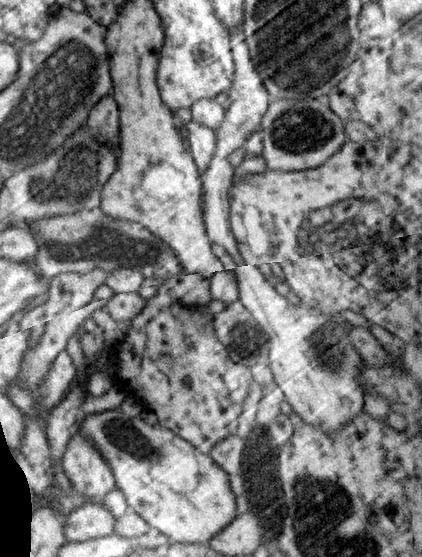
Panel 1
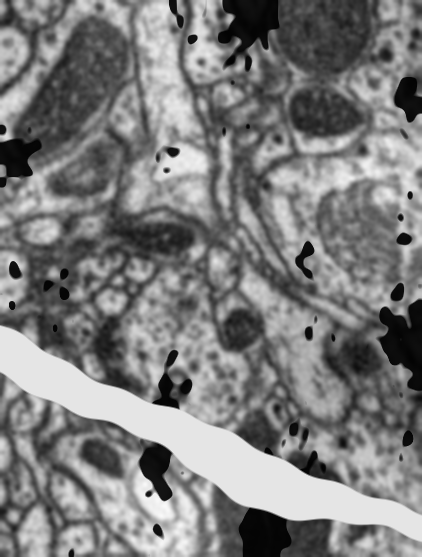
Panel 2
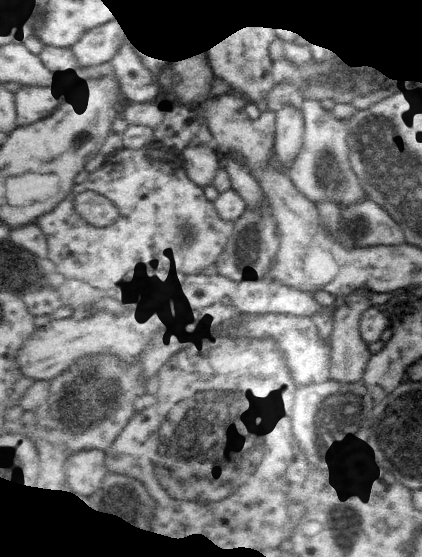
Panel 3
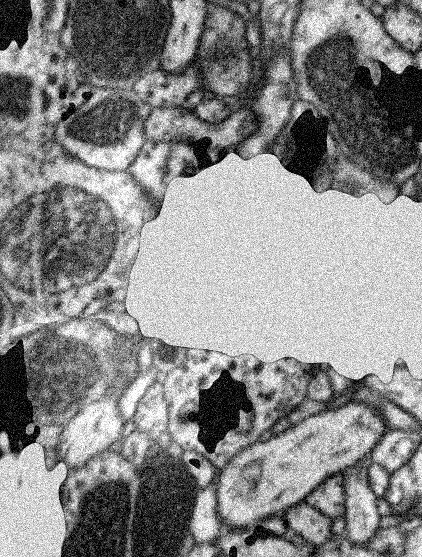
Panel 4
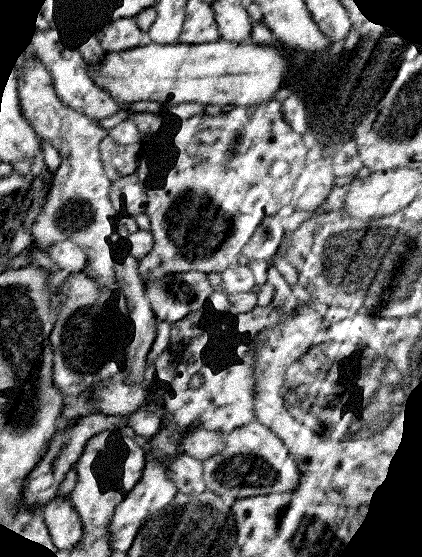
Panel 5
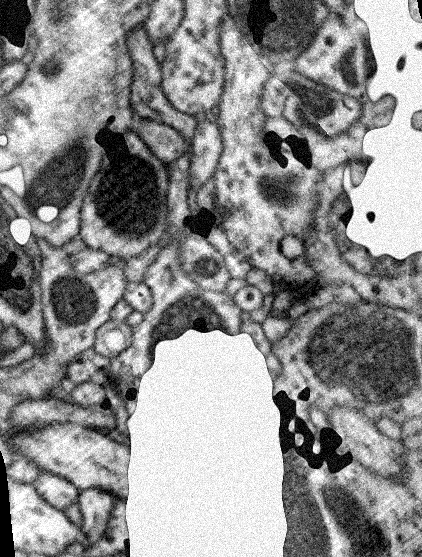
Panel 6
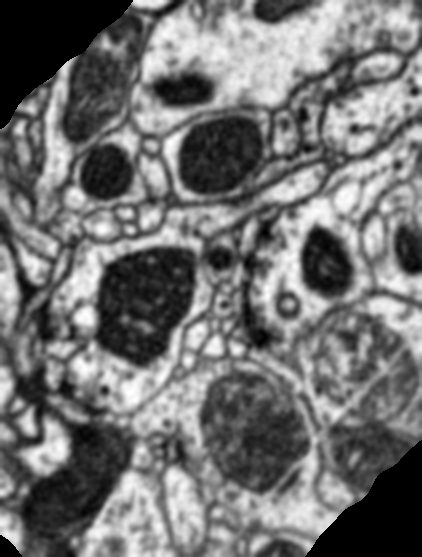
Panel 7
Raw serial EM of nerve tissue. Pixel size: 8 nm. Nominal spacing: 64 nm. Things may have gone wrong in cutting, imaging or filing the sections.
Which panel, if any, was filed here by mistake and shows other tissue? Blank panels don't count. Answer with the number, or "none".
none

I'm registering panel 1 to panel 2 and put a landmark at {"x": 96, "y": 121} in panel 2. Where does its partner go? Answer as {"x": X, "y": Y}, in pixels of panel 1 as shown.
{"x": 78, "y": 136}

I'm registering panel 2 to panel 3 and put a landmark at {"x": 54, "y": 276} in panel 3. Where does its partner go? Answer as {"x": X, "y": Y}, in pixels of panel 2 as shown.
{"x": 250, "y": 410}

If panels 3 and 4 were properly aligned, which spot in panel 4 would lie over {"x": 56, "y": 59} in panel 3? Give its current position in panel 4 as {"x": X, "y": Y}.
{"x": 377, "y": 481}

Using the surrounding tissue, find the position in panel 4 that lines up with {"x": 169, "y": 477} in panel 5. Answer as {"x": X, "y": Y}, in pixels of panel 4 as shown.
{"x": 165, "y": 81}

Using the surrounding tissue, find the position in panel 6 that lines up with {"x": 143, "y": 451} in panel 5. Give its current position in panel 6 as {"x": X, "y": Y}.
{"x": 217, "y": 103}

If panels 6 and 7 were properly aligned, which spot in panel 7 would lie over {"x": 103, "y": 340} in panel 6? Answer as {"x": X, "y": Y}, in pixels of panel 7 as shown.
{"x": 96, "y": 223}

